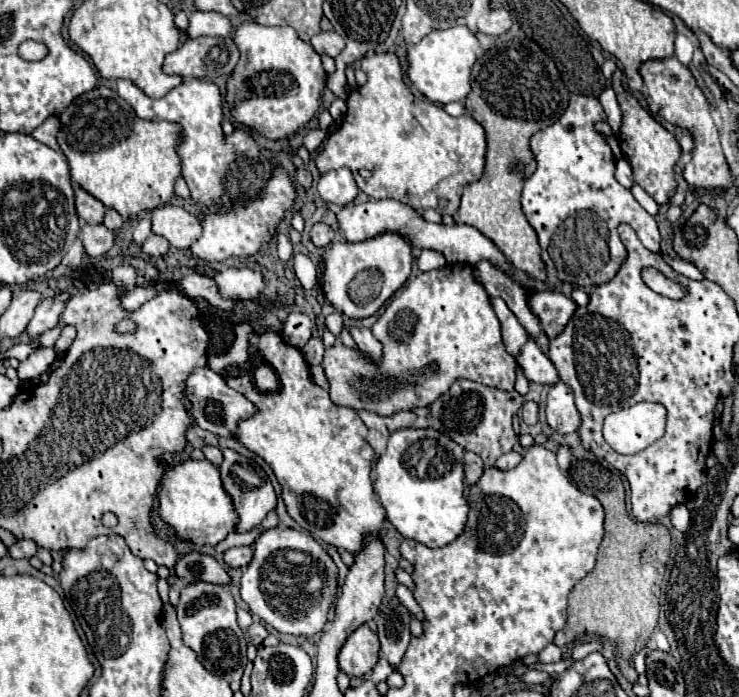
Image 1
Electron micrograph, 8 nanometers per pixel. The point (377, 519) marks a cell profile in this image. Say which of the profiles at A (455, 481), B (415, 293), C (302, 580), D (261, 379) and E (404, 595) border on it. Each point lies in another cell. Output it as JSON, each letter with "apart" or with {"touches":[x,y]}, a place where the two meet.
{"A":{"touches":[375,491]},"B":{"touches":[340,404]},"C":{"touches":[313,536]},"D":{"touches":[275,374]},"E":"apart"}

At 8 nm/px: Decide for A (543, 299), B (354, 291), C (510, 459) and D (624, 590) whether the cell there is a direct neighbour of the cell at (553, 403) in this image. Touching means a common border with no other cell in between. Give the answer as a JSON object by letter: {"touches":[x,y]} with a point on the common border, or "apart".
{"A":"apart","B":"apart","C":"apart","D":{"touches":[566,434]}}

